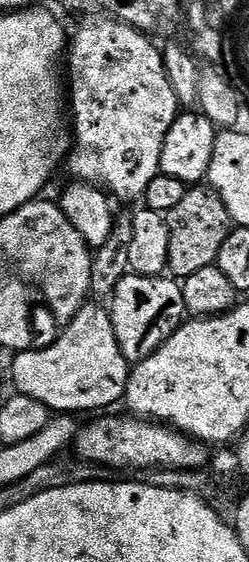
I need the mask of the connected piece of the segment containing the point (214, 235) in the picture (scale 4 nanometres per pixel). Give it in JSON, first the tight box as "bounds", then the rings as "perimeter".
{"bounds":[167,187,231,279],"perimeter":[[[212,187],[186,188],[183,199],[175,203],[167,215],[169,223],[169,267],[174,278],[184,279],[195,275],[203,267],[217,264],[219,247],[227,239],[231,222],[223,199]]]}

